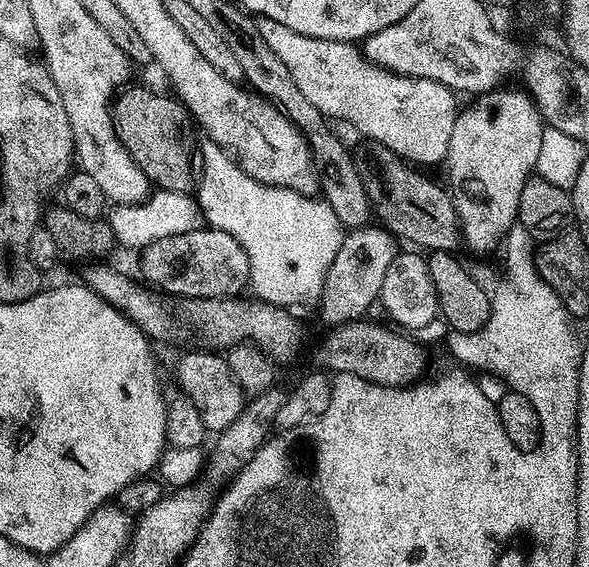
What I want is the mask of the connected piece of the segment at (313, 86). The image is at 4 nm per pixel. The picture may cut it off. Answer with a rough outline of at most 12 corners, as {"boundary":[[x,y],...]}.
{"boundary":[[256,20],[298,90],[416,166],[443,165],[457,93],[355,43]]}

